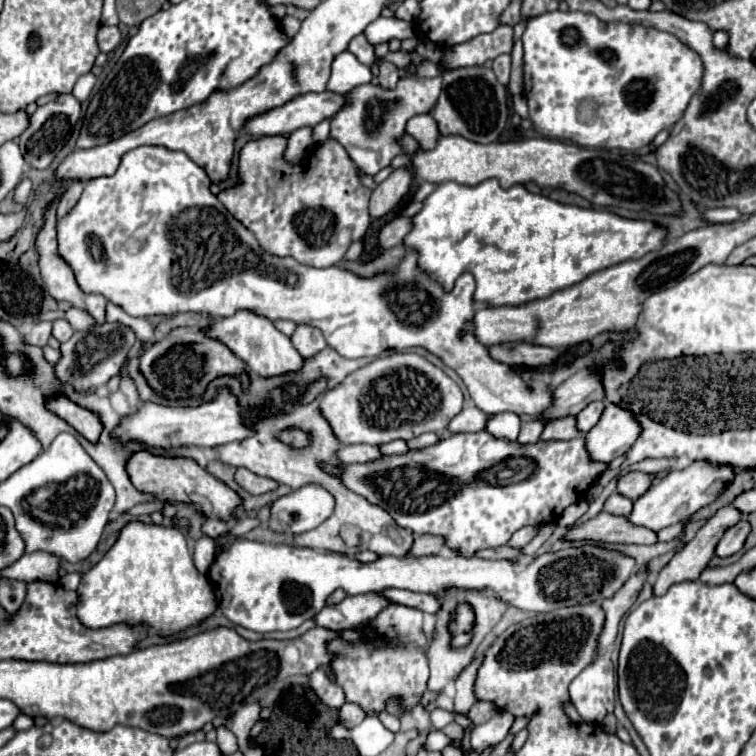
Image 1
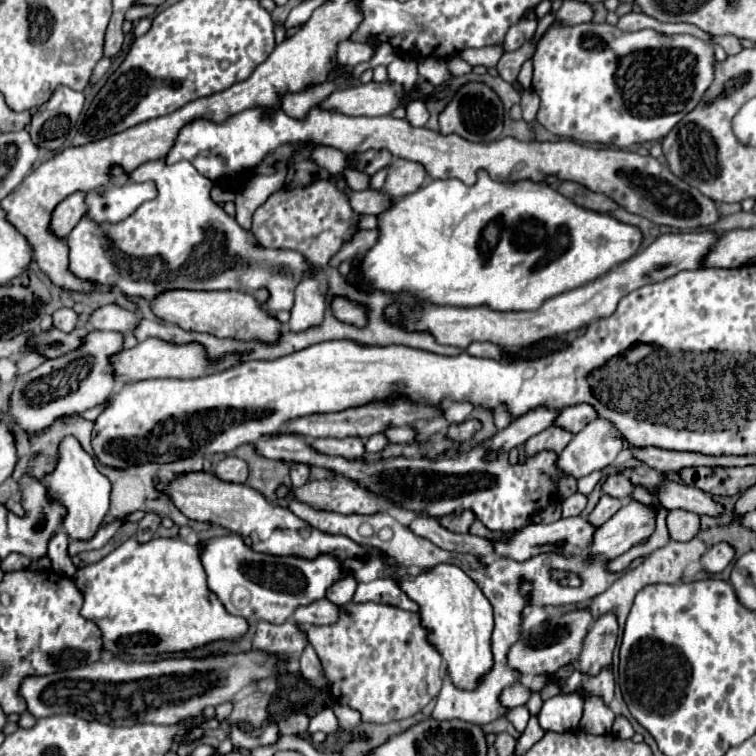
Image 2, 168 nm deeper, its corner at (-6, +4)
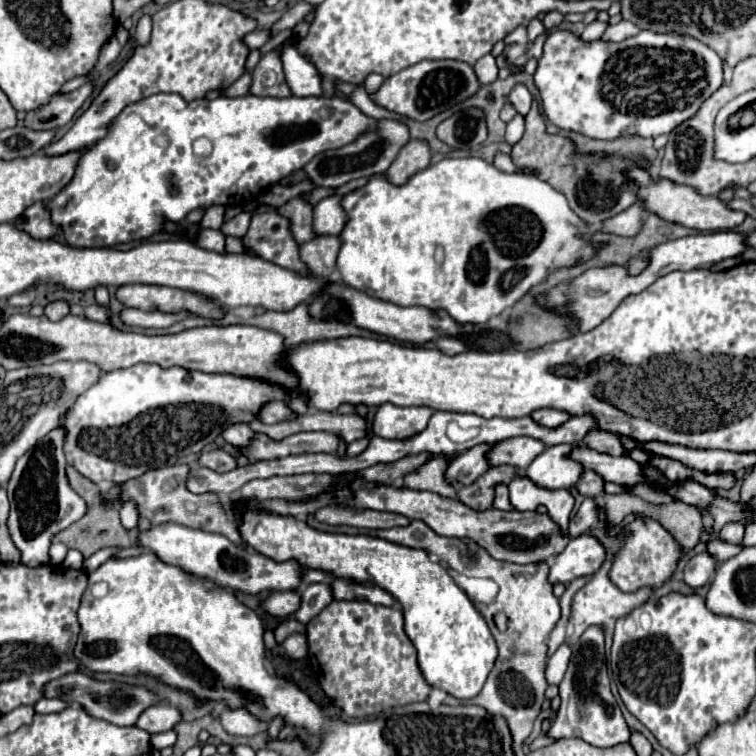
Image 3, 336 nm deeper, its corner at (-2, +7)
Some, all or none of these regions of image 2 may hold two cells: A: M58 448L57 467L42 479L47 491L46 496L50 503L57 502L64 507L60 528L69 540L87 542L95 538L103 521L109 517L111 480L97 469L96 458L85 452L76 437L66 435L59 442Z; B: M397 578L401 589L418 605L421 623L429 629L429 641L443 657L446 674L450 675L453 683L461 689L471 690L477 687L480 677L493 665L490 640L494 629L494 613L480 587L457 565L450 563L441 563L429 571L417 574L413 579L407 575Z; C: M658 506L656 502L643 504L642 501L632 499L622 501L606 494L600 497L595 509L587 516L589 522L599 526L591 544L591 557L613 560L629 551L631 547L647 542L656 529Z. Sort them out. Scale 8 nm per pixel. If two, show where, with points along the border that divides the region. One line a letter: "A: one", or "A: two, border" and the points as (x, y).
A: one
B: one
C: two, border (625, 501), (622, 506), (599, 526)

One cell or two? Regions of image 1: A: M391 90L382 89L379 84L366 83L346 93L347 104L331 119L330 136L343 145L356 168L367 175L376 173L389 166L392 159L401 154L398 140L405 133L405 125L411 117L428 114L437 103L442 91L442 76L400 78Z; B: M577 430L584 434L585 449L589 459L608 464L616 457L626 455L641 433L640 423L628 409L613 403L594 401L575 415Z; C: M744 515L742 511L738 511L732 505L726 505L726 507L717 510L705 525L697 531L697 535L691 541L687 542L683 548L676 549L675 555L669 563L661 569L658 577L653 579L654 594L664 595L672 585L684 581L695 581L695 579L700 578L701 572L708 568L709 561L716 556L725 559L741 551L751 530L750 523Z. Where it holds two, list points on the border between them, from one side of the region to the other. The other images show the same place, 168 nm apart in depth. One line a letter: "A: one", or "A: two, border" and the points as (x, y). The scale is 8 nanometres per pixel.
A: one
B: two, border (606, 403), (594, 425), (584, 434)
C: two, border (744, 518), (731, 526), (720, 537), (714, 549), (716, 555)

